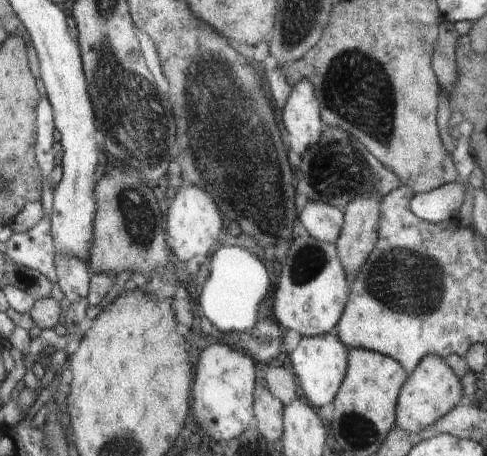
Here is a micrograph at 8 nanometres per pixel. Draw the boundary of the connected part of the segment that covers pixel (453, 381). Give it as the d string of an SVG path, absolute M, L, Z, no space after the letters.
M426 354L420 364L407 375L404 386L400 389L396 403L395 427L404 430L414 440L436 420L440 420L450 410L456 408L462 394L461 379L456 376L445 359L438 354Z

